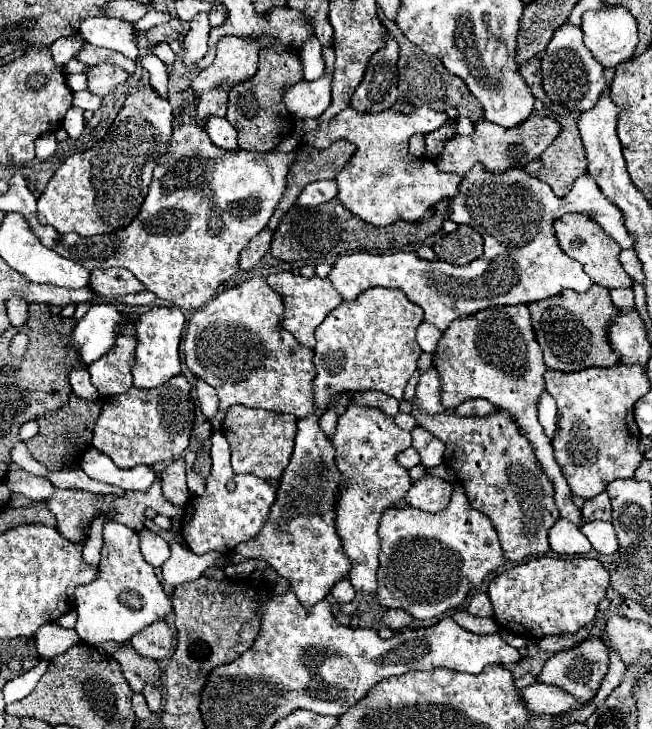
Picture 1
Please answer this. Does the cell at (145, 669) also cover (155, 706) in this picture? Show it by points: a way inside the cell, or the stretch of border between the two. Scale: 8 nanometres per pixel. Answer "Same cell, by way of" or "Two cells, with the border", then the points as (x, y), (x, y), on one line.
Two cells, with the border (142, 693), (147, 683), (152, 683), (154, 684), (154, 686), (162, 688)

